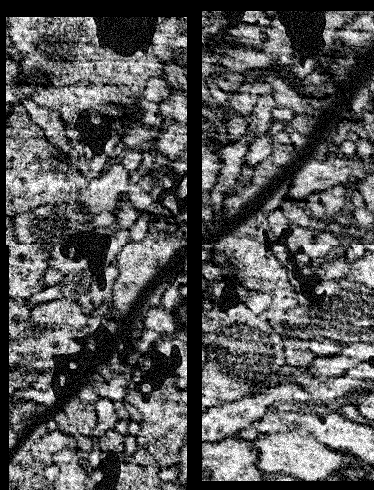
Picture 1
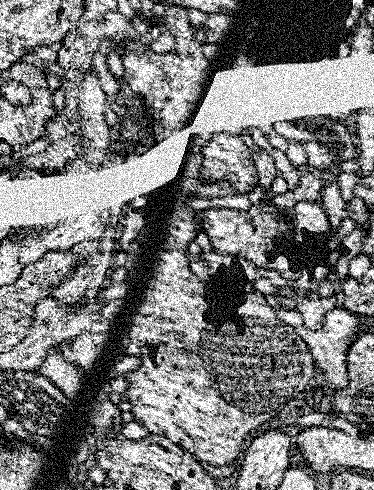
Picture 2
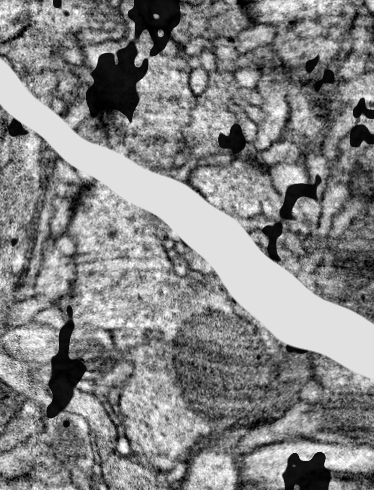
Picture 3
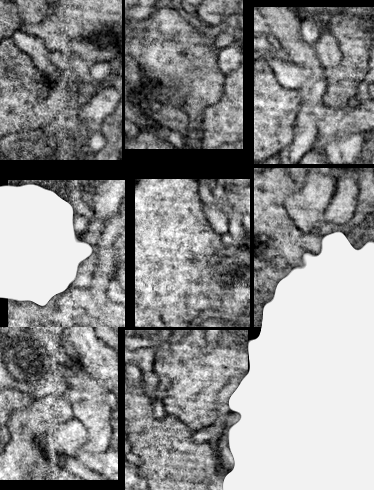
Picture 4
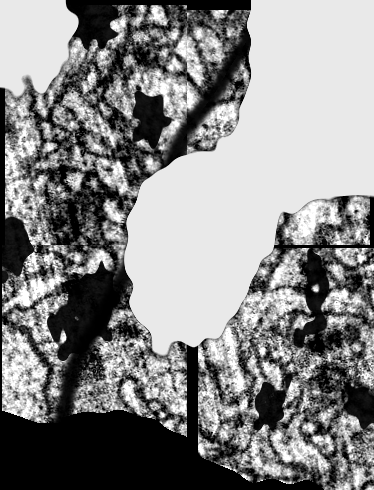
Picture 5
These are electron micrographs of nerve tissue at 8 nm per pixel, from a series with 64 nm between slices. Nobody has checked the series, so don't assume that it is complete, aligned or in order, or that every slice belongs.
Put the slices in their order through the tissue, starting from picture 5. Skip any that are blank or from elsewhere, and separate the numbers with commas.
5, 1, 4, 3, 2

